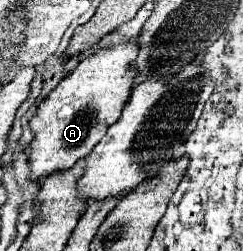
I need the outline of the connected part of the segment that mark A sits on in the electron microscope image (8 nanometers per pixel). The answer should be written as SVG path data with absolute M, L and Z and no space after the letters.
M123 42L123 44L113 44L111 48L99 48L97 54L93 54L87 60L81 60L73 72L69 72L57 88L39 102L35 116L29 120L29 128L35 134L31 144L27 146L27 156L29 156L29 172L31 172L31 182L39 182L43 176L49 176L57 170L69 170L75 162L83 160L93 146L105 136L107 128L117 122L125 102L129 100L129 90L135 80L135 74L129 70L129 64L137 56L137 44L135 42Z

